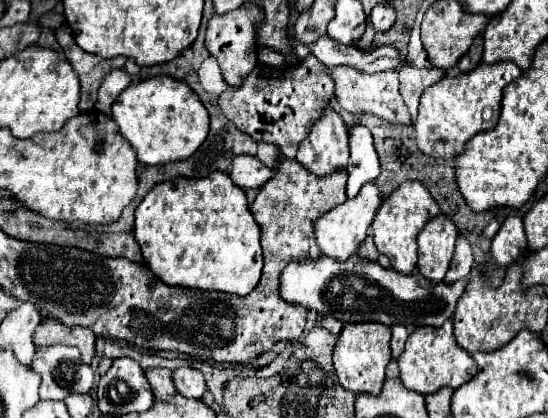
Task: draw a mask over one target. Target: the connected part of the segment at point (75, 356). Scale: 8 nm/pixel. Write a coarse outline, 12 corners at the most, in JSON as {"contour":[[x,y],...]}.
{"contour":[[38,348],[40,400],[92,392],[78,348]]}

